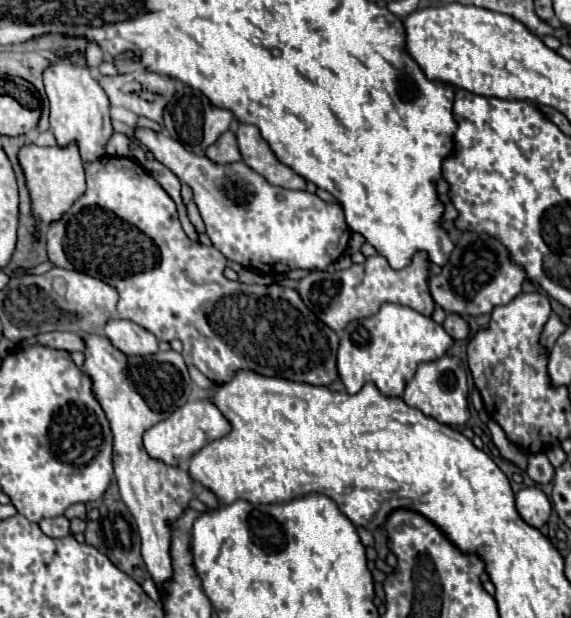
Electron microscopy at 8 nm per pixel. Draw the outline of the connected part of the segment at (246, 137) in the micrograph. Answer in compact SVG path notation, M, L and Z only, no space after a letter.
M240 124L236 130L236 138L238 138L242 160L252 170L262 174L270 184L280 188L290 188L290 190L306 188L306 180L276 158L276 154L270 150L268 142L262 138L256 126Z

